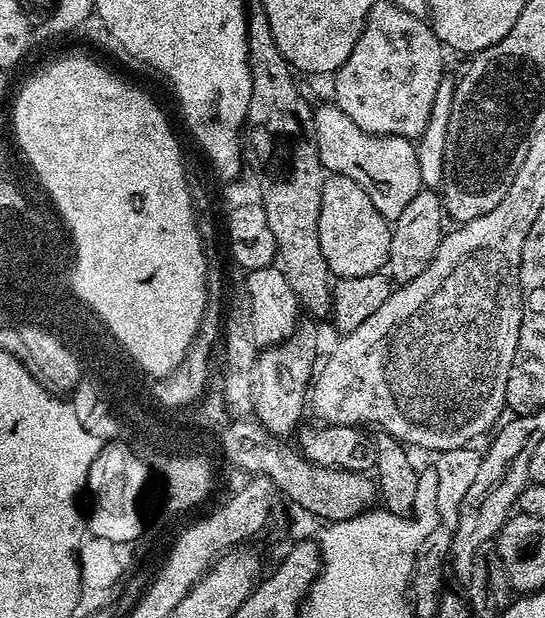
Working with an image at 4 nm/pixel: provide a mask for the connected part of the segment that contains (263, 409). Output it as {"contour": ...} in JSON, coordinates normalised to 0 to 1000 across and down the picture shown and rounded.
{"contour":[[[552,516],[523,550],[499,557],[494,563],[475,565],[470,571],[461,604],[461,672],[506,707],[521,709],[528,706],[527,699],[541,701],[558,680],[558,667],[561,673],[561,649],[567,646],[569,623],[583,595],[578,529],[582,526],[571,516]]]}

